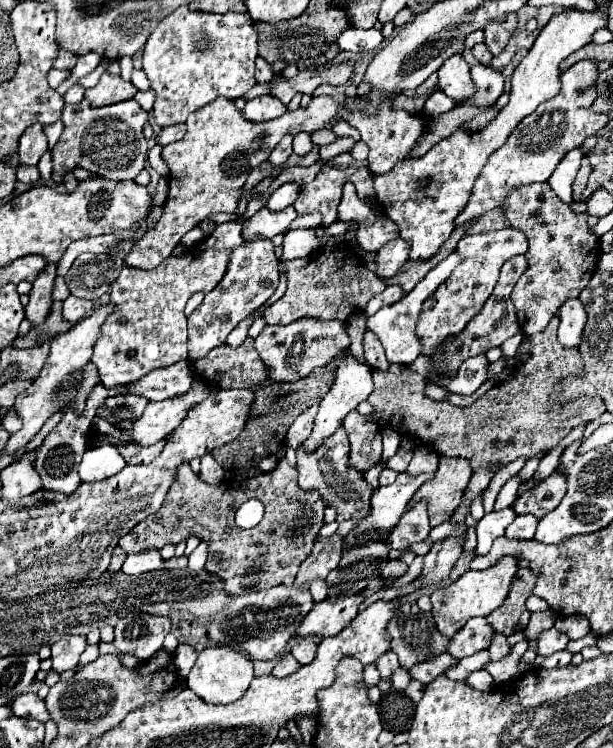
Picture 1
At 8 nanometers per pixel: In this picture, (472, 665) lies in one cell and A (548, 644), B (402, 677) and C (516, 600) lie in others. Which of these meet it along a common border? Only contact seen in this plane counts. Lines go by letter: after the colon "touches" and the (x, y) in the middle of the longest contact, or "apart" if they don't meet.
A: apart
B: apart
C: apart

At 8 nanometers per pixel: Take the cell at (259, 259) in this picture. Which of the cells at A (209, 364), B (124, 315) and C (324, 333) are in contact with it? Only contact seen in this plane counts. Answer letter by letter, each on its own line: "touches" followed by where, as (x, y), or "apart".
A: touches (208, 353)
B: touches (226, 268)
C: apart

